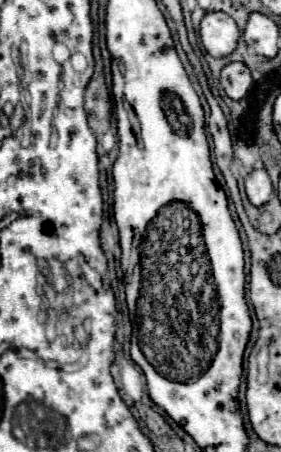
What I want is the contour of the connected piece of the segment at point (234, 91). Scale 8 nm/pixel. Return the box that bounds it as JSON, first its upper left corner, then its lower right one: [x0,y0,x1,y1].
[220,62,252,100]

